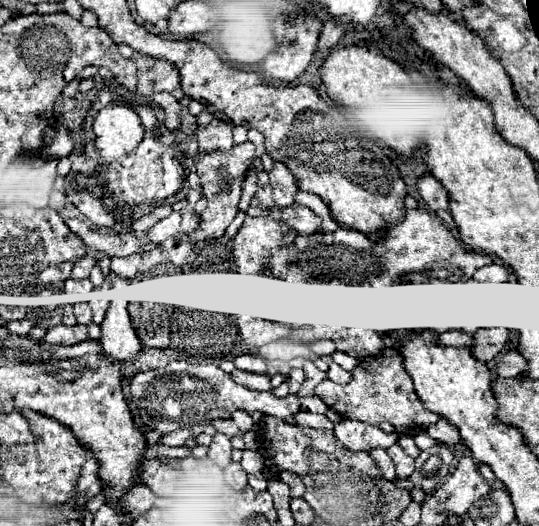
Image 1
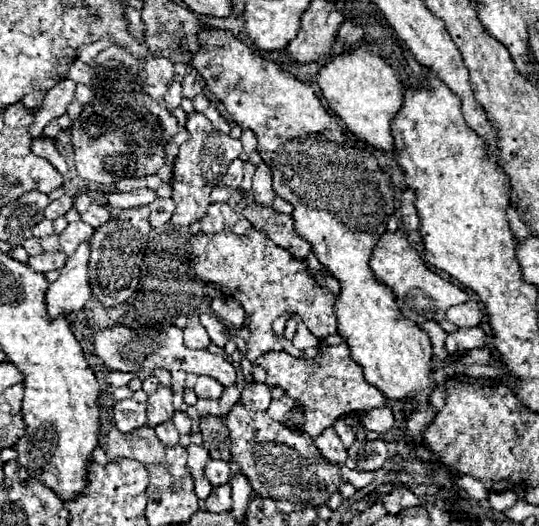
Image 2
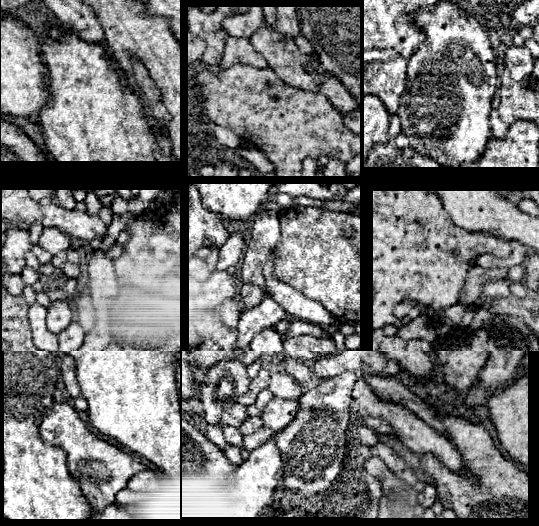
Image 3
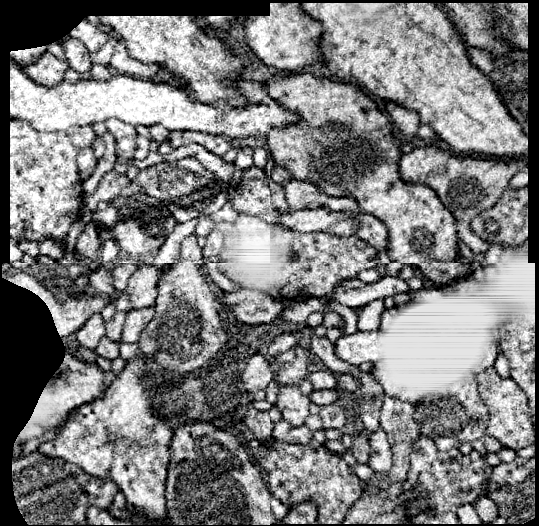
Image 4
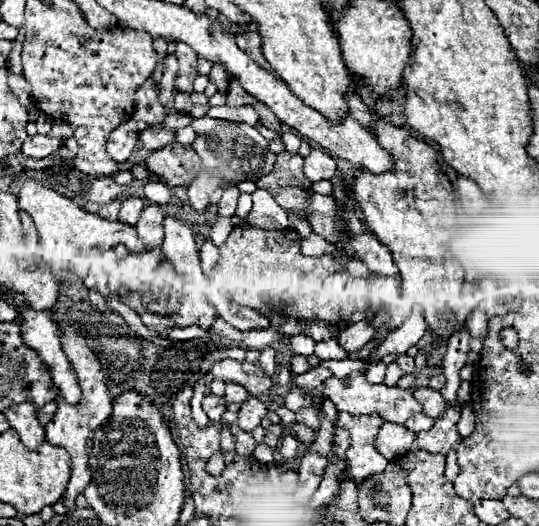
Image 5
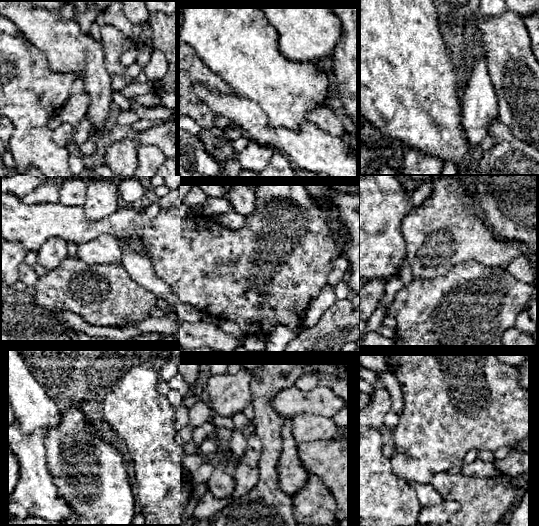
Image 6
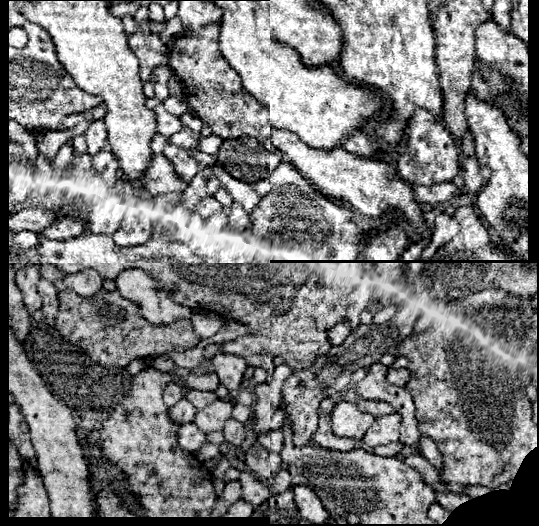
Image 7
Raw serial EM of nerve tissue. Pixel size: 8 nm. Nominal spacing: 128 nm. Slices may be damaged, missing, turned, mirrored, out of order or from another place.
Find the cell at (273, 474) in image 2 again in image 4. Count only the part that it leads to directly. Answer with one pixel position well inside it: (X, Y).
(452, 416)

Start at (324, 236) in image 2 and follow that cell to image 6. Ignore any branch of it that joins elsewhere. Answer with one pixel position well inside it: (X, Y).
(374, 206)

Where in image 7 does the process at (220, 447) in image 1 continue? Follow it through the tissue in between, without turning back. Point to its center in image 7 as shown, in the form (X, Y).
(212, 418)

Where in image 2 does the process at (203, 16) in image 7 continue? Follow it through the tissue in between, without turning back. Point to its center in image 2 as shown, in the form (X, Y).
(204, 0)

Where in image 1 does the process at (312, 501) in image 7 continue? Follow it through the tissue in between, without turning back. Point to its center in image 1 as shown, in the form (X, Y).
(383, 392)

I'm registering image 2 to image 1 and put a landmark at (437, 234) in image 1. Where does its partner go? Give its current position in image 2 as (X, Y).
(411, 256)

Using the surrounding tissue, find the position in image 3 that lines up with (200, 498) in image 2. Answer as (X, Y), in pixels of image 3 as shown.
(48, 344)

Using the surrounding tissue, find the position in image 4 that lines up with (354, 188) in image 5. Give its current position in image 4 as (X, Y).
(298, 157)

